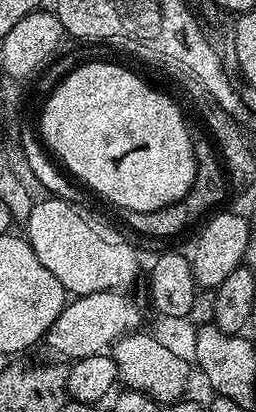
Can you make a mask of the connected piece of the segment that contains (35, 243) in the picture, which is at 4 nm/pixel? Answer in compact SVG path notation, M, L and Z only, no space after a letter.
M43 198L30 208L25 230L25 238L33 253L37 253L37 261L41 261L41 265L45 265L45 269L49 269L49 273L53 273L53 277L57 277L65 290L75 297L127 289L139 275L139 259L134 249L117 232L103 227L97 216L82 211L78 202Z

